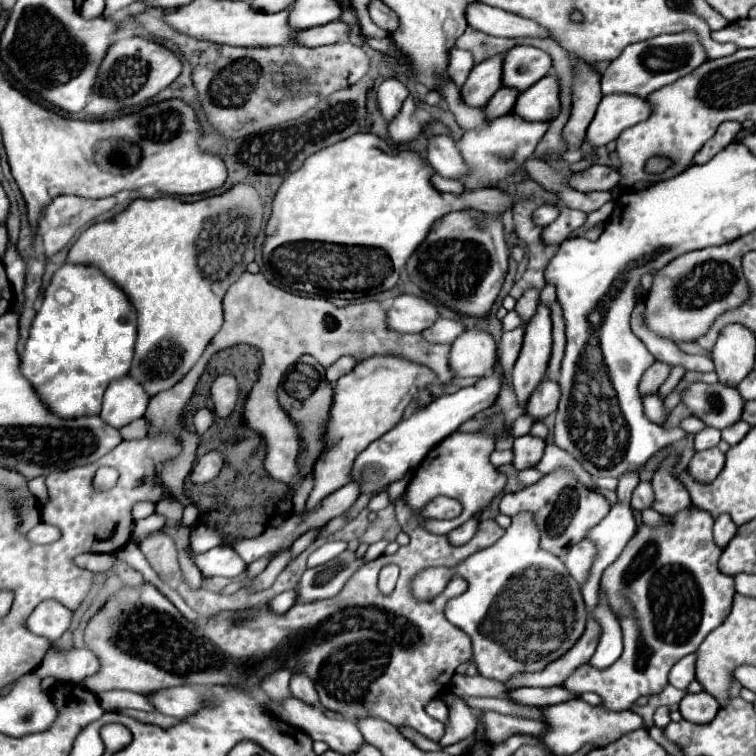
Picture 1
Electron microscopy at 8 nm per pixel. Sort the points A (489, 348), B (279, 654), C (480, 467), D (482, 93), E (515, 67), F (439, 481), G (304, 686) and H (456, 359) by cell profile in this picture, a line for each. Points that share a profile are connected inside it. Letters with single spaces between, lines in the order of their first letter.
A H
B
C F
D
E
G

